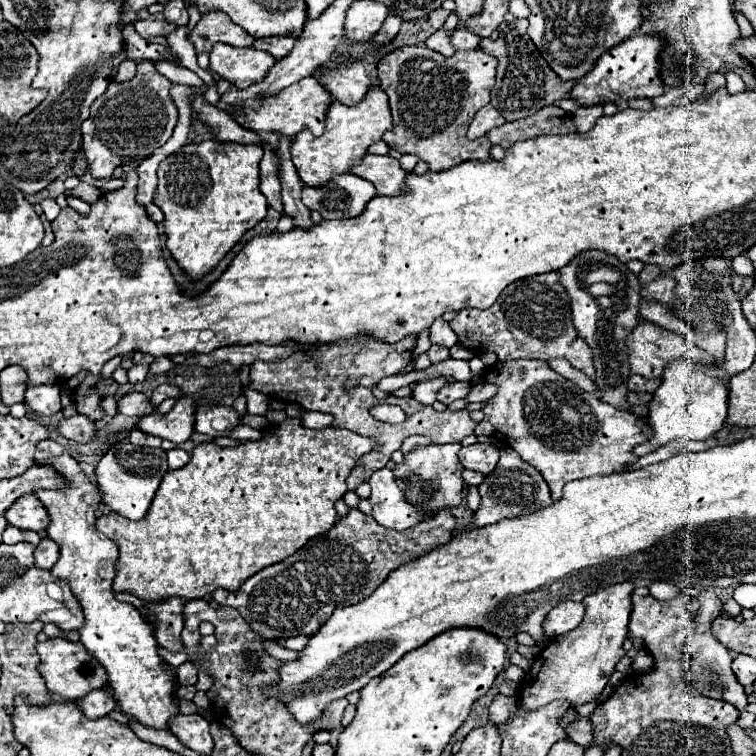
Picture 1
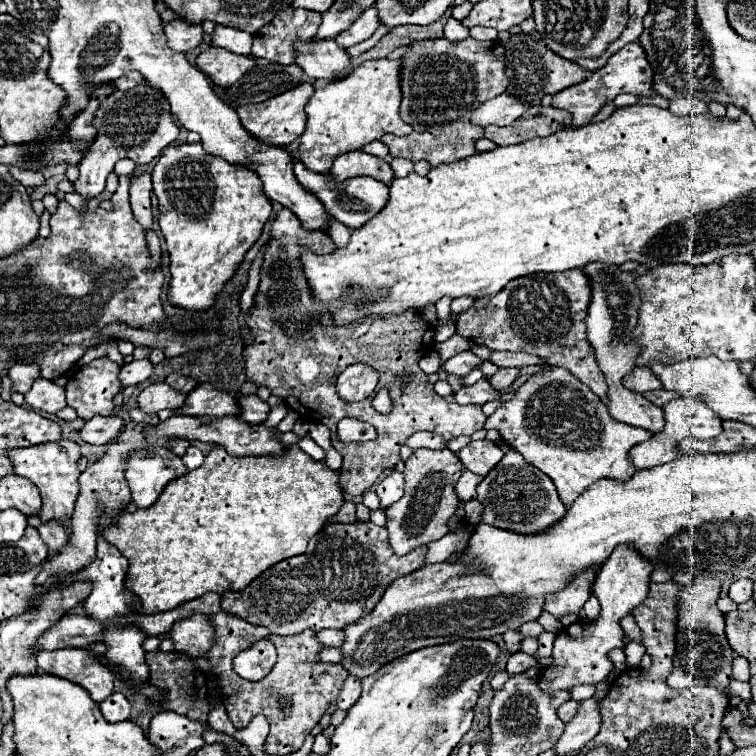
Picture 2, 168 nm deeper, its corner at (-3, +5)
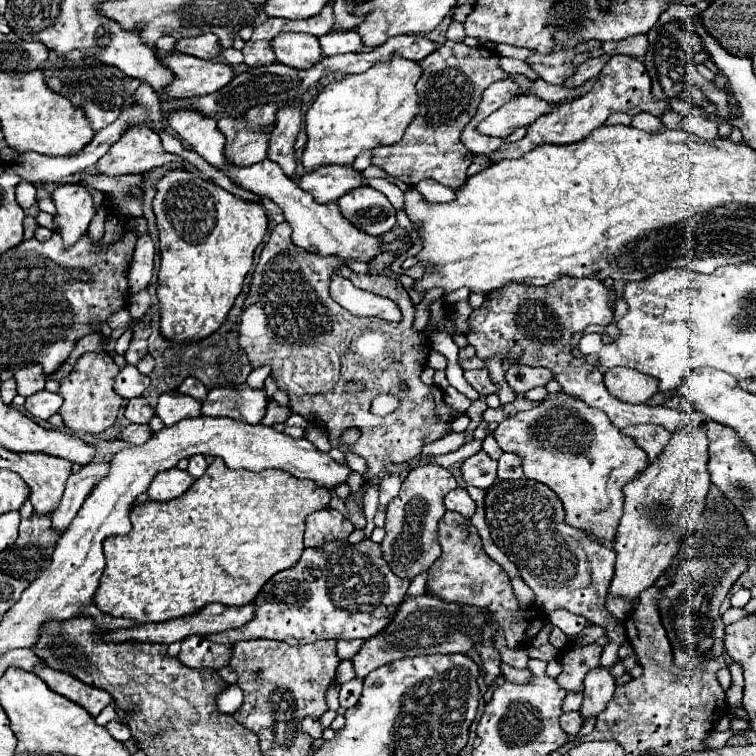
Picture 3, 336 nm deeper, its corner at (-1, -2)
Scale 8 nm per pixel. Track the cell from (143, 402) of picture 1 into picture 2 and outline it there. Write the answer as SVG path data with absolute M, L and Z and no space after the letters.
M154 383L146 387L138 397L138 407L146 413L158 413L162 409L180 409L186 395L172 389L168 383Z

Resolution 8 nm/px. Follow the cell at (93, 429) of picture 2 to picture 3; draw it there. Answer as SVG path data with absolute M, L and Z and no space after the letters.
M130 424L126 428L120 430L118 440L124 440L126 444L140 444L146 442L146 438L152 434L150 426L138 426L138 424Z

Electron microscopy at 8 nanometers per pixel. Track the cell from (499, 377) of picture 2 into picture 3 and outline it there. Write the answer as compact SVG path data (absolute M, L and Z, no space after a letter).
M514 364L506 372L506 380L510 388L516 394L520 394L520 392L528 392L534 386L546 386L546 382L552 380L552 374L546 368L530 368L530 366Z

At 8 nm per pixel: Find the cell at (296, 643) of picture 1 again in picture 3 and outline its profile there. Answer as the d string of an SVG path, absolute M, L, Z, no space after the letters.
M338 640L336 654L338 654L340 660L350 660L352 654L356 654L362 644L364 644L362 640Z

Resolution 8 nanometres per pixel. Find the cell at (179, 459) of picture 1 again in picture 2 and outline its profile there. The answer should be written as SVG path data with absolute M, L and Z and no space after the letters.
M190 445L188 451L186 451L186 455L182 457L182 461L184 461L184 465L186 465L188 469L196 469L196 467L200 467L200 465L204 463L204 455L202 455L202 451L200 451L198 447Z

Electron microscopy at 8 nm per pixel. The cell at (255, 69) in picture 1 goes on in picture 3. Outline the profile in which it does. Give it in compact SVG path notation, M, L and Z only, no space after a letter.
M168 54L162 60L172 72L174 82L166 88L170 98L192 98L218 92L234 78L234 68L216 60L198 60L184 54Z

